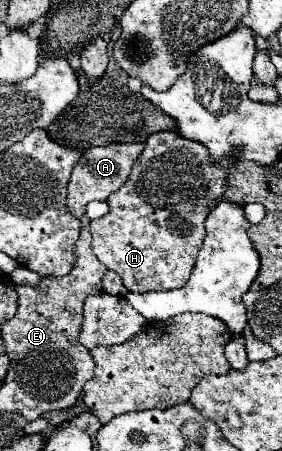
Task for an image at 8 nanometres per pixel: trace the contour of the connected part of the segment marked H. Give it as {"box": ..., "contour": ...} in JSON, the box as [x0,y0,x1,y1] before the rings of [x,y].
{"box":[90,131,238,293],"contour":[[[178,131],[154,133],[134,163],[126,185],[110,195],[110,211],[90,223],[94,255],[122,277],[128,291],[144,293],[182,287],[206,237],[204,221],[210,201],[224,197],[228,173],[236,161],[238,149],[214,163],[206,145],[198,141],[190,141]]]}

